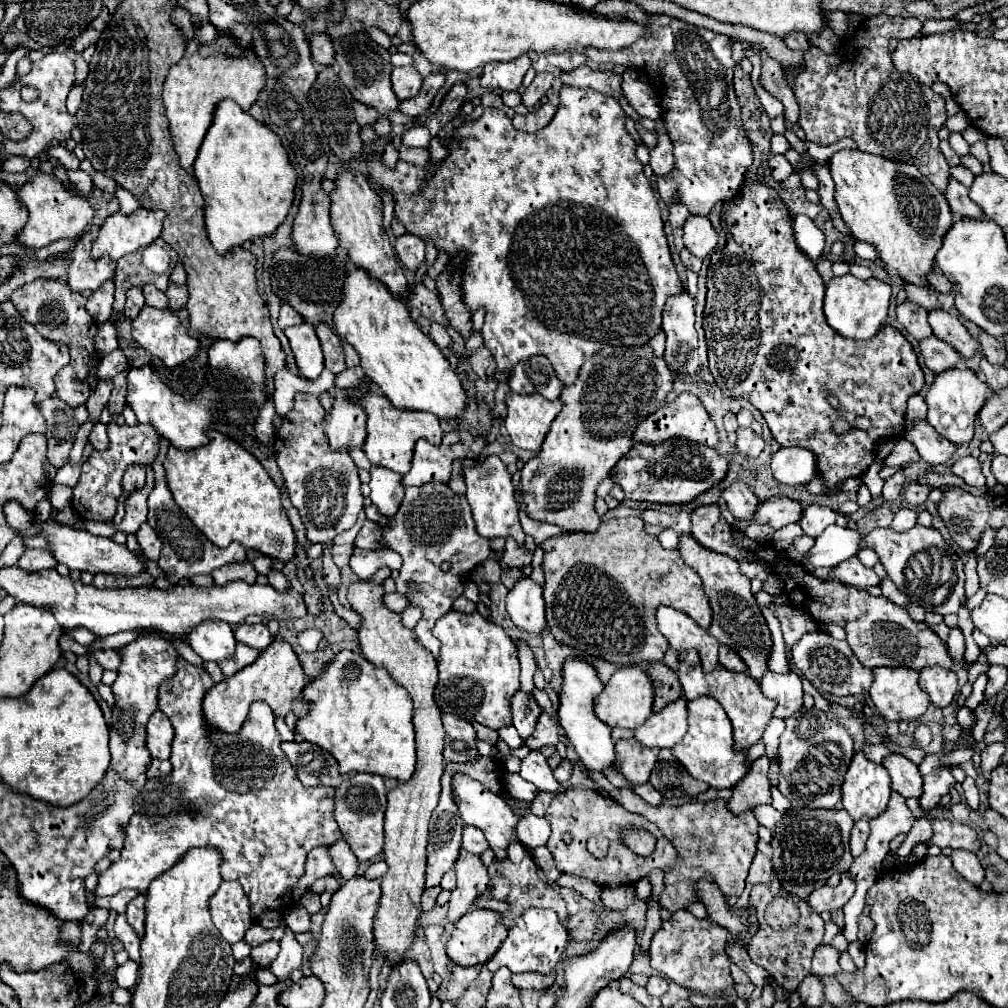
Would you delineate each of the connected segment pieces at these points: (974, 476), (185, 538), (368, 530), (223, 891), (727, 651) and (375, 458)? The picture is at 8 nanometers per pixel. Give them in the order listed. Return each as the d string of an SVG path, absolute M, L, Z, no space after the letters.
M973 456L957 460L953 464L953 474L963 478L963 482L969 484L969 486L977 486L977 488L985 486L985 476L981 472L981 462L977 458L973 458Z
M161 438L161 452L157 456L157 460L153 462L153 470L155 470L155 486L149 494L149 526L157 532L157 536L163 542L161 548L161 558L157 562L157 566L165 572L165 578L169 578L169 582L175 586L179 580L183 578L191 578L195 574L211 574L215 568L221 568L227 562L245 562L245 548L239 542L229 544L227 548L217 548L215 544L211 544L195 526L193 522L185 516L185 512L175 504L169 488L167 488L167 480L165 480L165 468L163 468L163 460L167 456L167 448L169 448L169 440Z
M365 520L361 532L355 538L355 546L363 548L363 550L381 550L385 548L385 544L381 544L381 528L379 524Z
M237 882L221 884L211 898L211 916L213 924L229 944L239 942L255 922L249 912L249 896L245 896L245 890Z
M721 646L719 648L719 664L731 672L747 672L745 662L737 656L735 650L731 650L729 646Z
M367 392L361 396L361 406L367 412L367 440L365 440L365 454L373 466L383 466L393 472L405 474L411 468L411 458L415 450L415 442L419 438L429 440L431 444L439 446L443 438L443 430L439 426L439 418L429 412L411 412L411 410L397 410L381 392Z

